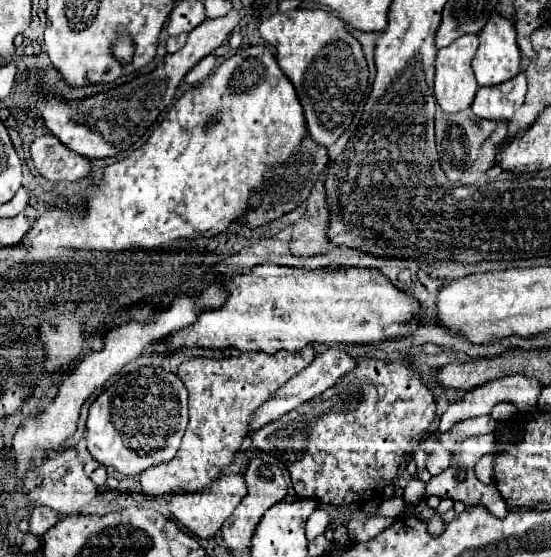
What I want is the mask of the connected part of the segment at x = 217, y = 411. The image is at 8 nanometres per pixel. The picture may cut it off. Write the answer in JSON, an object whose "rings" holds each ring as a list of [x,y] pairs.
{"rings":[[[306,346],[298,352],[286,352],[280,350],[276,354],[264,354],[264,352],[244,352],[238,358],[222,358],[222,360],[212,360],[212,358],[190,358],[178,368],[178,378],[184,382],[190,398],[190,422],[186,426],[182,446],[178,454],[164,464],[158,464],[154,468],[148,468],[140,474],[140,484],[142,490],[150,498],[166,498],[174,492],[194,492],[194,490],[204,490],[214,482],[220,472],[232,462],[240,442],[246,438],[246,426],[254,414],[254,410],[278,390],[278,386],[284,386],[298,370],[304,370],[312,360],[316,352],[312,346]]]}

